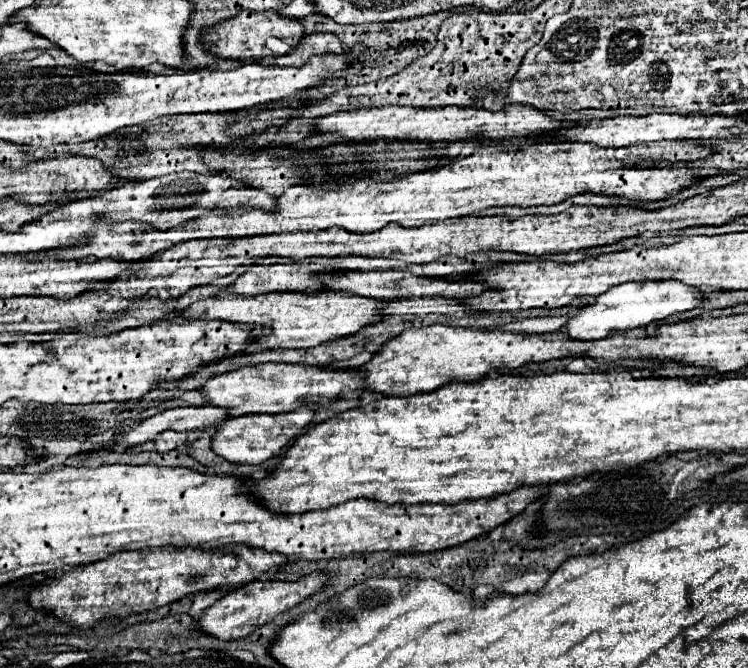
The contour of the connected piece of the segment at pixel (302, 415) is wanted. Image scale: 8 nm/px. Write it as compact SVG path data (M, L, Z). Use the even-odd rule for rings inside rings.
M302 405L288 413L254 413L254 415L242 415L224 421L218 425L214 437L212 437L212 451L220 455L222 459L230 463L248 463L248 465L260 465L268 461L270 457L280 455L280 451L292 443L302 431L306 431L312 423L314 411L308 405Z

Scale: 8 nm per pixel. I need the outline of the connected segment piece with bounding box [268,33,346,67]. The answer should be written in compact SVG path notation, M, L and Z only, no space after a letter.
M312 33L302 37L302 41L282 57L270 57L268 65L278 65L278 67L298 67L304 65L312 55L322 55L322 53L346 53L338 37L332 33Z

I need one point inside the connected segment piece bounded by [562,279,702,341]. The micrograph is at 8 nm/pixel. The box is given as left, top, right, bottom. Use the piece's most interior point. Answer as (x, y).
(638, 304)

